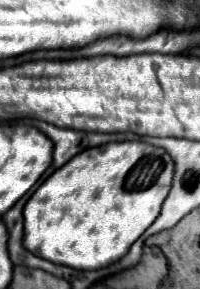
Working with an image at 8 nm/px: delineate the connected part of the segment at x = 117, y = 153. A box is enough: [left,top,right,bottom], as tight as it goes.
[23,142,175,270]

